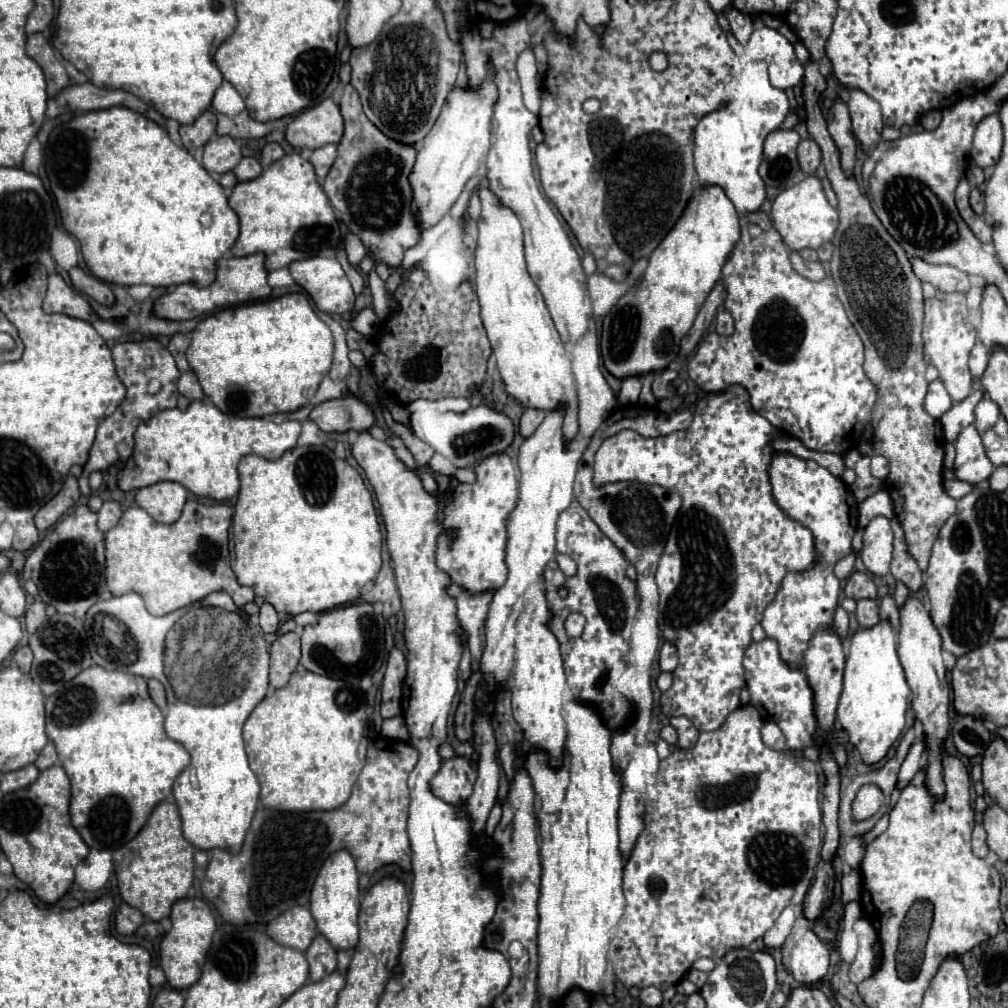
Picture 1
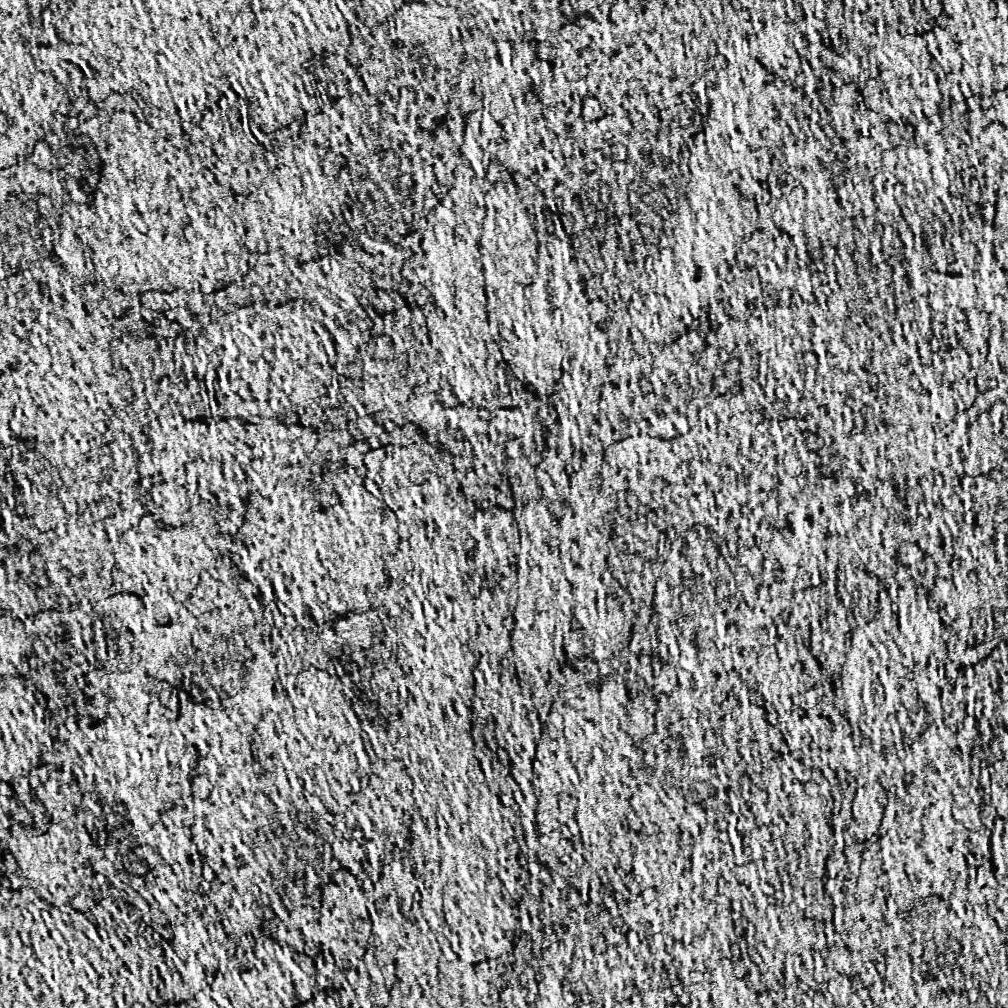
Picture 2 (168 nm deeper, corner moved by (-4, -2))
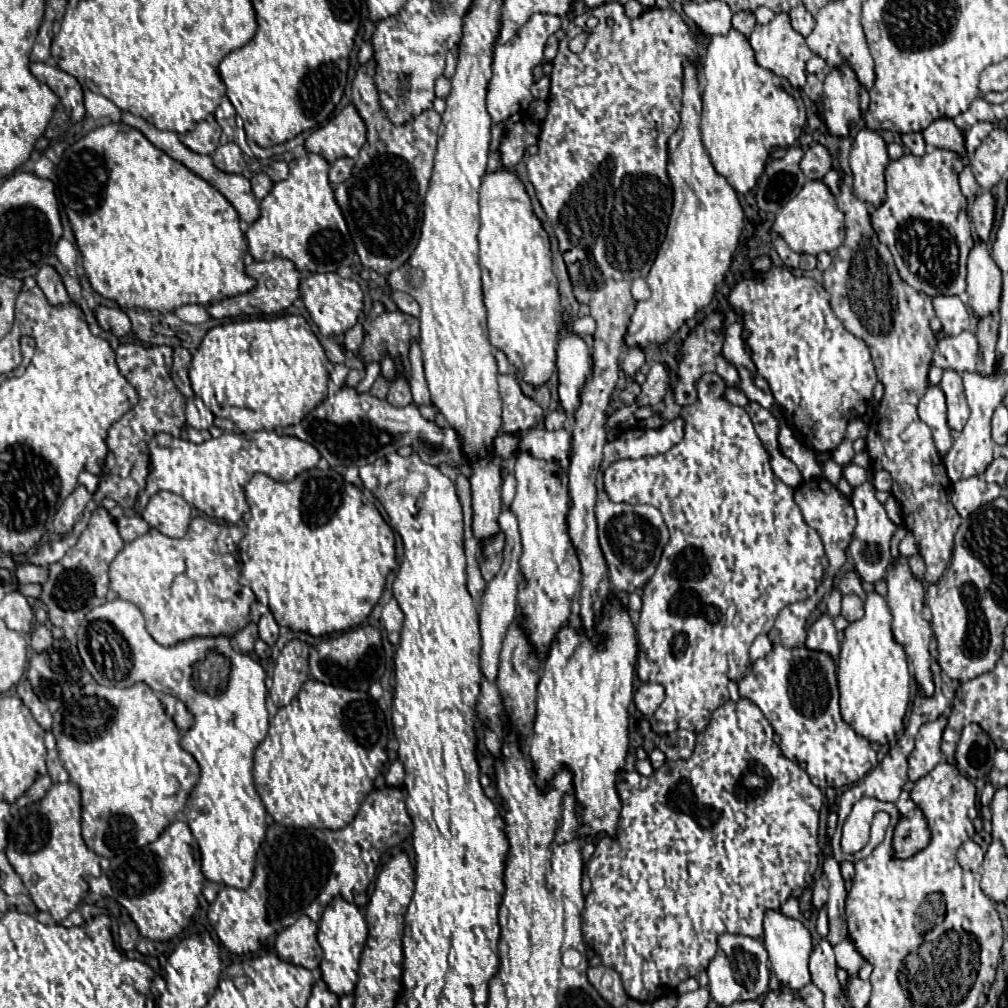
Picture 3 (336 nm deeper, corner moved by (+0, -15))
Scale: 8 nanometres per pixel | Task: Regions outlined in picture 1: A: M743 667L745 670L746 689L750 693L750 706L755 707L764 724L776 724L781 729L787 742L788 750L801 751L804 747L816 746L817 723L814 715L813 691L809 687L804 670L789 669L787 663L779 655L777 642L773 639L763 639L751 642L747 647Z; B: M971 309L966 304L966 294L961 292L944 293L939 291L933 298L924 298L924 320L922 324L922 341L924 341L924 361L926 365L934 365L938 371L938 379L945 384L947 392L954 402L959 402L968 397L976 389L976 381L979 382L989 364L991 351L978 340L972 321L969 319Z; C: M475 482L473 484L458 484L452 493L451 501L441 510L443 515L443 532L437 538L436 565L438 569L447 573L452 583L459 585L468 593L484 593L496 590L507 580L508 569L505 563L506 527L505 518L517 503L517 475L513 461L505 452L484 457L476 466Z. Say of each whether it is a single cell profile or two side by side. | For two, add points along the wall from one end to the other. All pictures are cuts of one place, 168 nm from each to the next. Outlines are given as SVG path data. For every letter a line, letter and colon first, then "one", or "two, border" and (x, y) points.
A: one
B: two, border (978, 340), (970, 350), (967, 361), (968, 371), (975, 381)
C: one

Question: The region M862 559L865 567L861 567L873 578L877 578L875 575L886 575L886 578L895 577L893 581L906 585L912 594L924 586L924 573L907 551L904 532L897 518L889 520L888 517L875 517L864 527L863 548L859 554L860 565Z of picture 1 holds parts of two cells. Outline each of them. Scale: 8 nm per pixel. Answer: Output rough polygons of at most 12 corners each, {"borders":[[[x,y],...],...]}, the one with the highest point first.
{"borders":[[[888,517],[864,527],[864,571],[890,574],[894,533]],[[890,519],[894,551],[889,577],[912,594],[924,573],[907,551],[899,520]]]}

